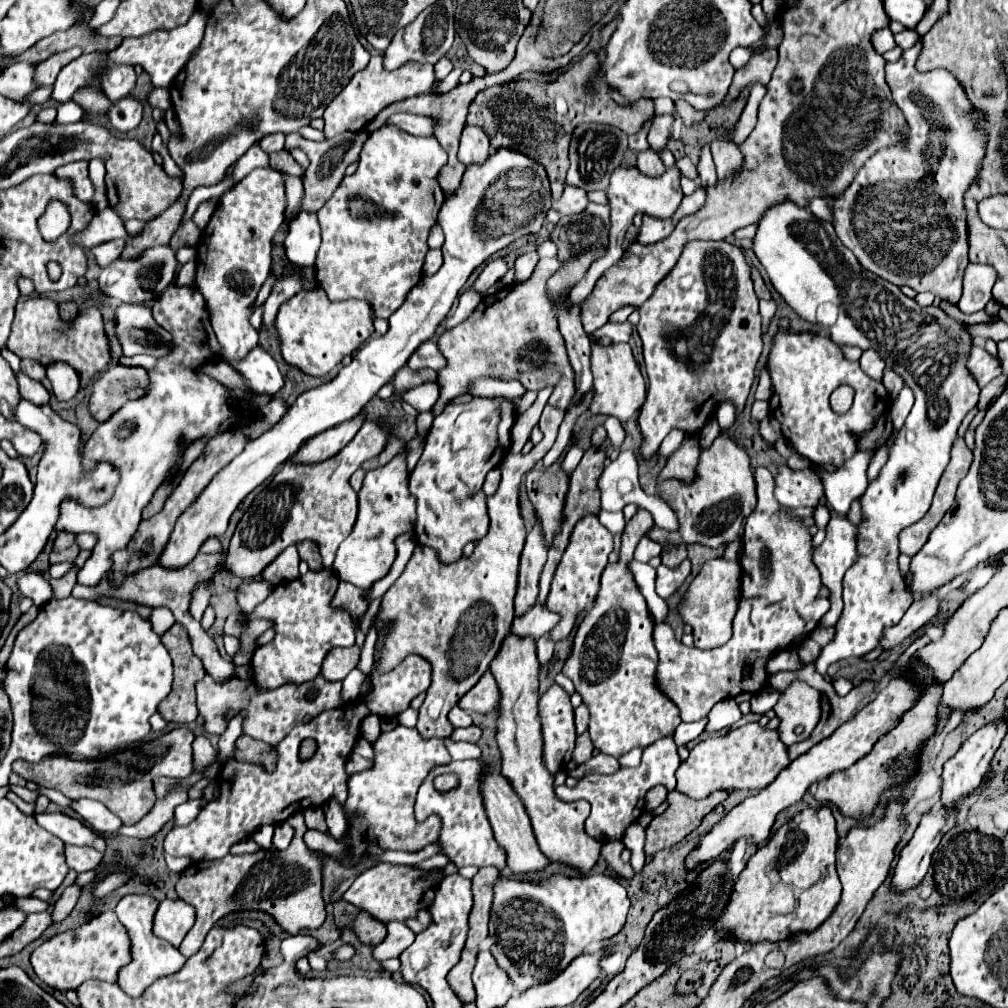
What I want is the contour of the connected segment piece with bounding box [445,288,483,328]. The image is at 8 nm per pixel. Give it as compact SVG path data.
M463 288L461 296L459 296L457 310L455 310L455 314L453 314L451 318L445 320L445 326L447 326L447 328L453 328L453 326L457 326L459 322L463 322L463 320L477 308L477 304L479 304L481 300L483 300L483 298L481 298L479 294L475 294L471 288Z

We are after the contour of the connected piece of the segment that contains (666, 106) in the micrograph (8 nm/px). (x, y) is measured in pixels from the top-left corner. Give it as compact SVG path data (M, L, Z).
M657 98L653 100L655 104L655 116L659 114L671 114L675 118L679 118L679 115L674 110L674 101L669 98Z

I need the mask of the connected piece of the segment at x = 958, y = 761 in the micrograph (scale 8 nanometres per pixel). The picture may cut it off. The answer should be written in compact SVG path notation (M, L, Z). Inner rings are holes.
M1003 720L983 726L981 730L977 730L975 734L971 734L963 742L963 746L959 748L959 752L953 758L949 758L945 762L945 768L943 768L943 796L941 796L943 806L955 806L955 804L959 804L959 800L967 800L967 796L971 796L979 788L985 774L989 772L989 762L991 762L995 750L999 748L999 744L1005 736L1005 730L1007 730L1007 722L1003 722Z

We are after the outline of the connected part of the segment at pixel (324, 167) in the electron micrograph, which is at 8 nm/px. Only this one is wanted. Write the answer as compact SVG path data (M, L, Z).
M363 128L359 132L343 132L339 136L333 136L331 140L325 140L325 142L313 142L313 140L307 140L303 138L301 134L293 132L293 134L287 134L287 142L285 146L293 148L293 146L299 146L305 150L305 154L309 156L311 160L311 166L309 170L305 172L303 176L303 184L305 184L305 200L303 200L303 206L301 210L309 210L309 212L315 212L319 210L327 198L331 198L331 194L335 192L335 188L339 186L339 182L343 180L345 176L345 168L351 164L351 162L357 162L359 160L359 154L361 154L361 148L365 144L365 140L369 138L369 130Z

